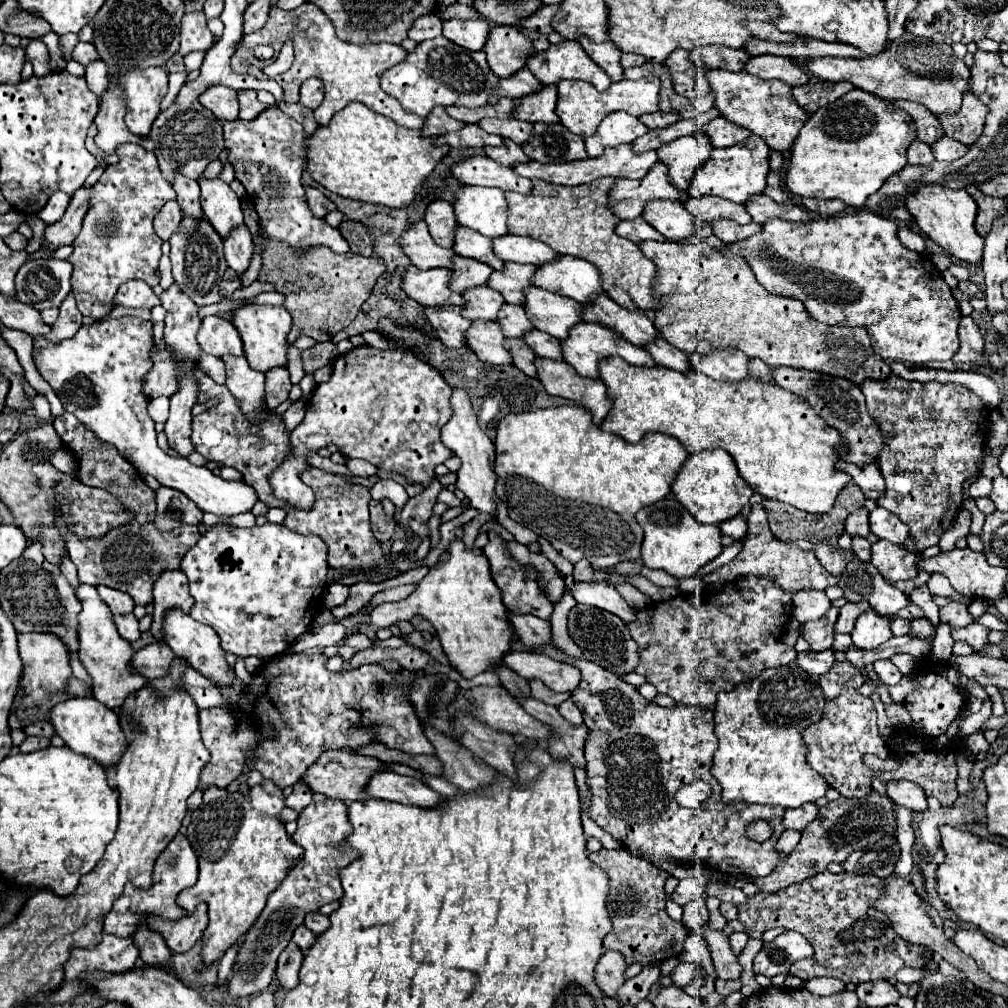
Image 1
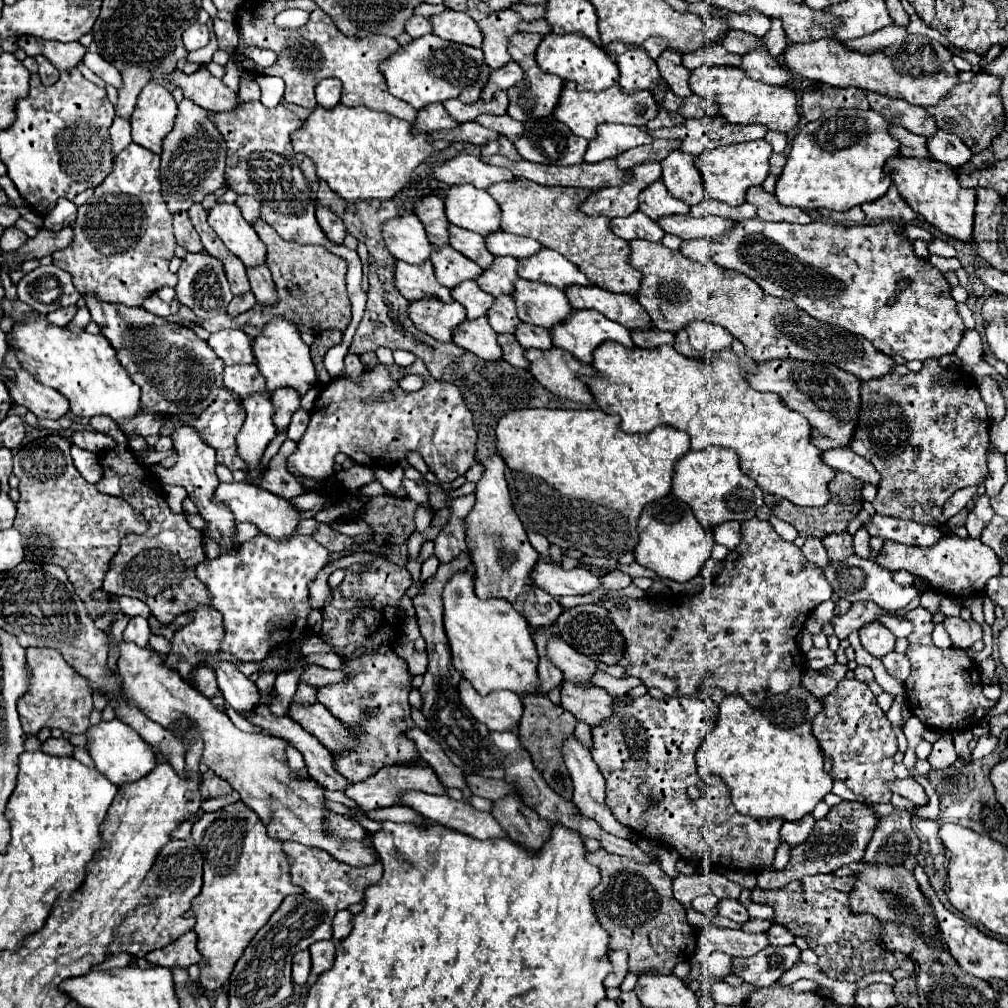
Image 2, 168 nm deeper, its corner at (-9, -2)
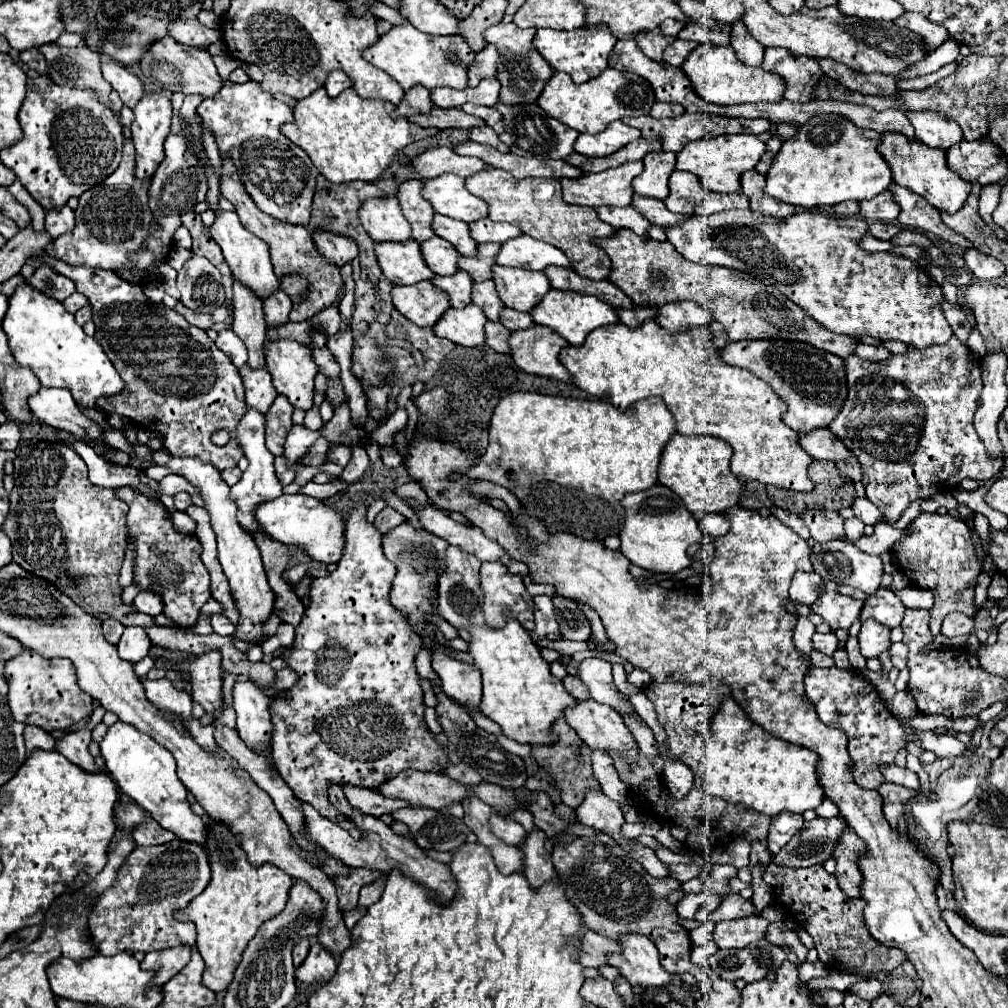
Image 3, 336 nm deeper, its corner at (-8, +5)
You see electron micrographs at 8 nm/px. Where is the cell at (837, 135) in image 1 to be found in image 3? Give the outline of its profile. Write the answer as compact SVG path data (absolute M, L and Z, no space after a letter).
M817 115L807 121L805 135L797 133L787 139L777 153L769 173L765 193L795 207L837 205L847 199L873 199L891 183L891 171L877 147L881 135L871 129L859 129L839 115Z

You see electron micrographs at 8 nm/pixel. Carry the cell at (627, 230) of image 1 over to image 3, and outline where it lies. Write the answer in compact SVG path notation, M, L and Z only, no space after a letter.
M603 205L597 209L597 215L601 221L613 225L615 229L631 229L637 235L647 235L651 223L647 221L645 215L639 213L639 209L635 209L633 205L629 207L611 207L611 205Z

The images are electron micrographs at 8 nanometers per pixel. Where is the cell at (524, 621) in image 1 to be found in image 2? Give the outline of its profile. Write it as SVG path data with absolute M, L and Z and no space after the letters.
M558 636L550 638L548 642L548 658L564 672L564 680L576 686L588 686L592 682L594 672L598 670L594 660L576 652Z

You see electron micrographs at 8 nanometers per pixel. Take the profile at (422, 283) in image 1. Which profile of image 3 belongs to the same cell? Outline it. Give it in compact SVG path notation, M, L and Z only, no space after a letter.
M413 239L405 243L375 243L375 253L381 271L395 285L415 285L435 277L423 259L419 243Z

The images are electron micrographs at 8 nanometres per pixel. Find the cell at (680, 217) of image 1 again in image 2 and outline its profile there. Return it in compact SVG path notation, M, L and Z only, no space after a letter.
M662 180L652 182L652 186L648 186L640 194L640 210L652 220L658 220L660 216L668 216L668 214L688 214L690 212L690 208L684 206L684 202L668 194Z

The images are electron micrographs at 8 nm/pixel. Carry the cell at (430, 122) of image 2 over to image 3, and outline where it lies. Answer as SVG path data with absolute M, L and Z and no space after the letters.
M417 85L405 93L405 97L397 105L395 113L401 117L409 117L409 115L419 115L419 113L427 115L433 109L435 109L435 103L431 103L431 93L425 87Z

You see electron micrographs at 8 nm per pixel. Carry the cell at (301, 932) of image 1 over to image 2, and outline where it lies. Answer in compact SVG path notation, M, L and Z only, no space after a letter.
M320 940L320 942L314 942L310 946L310 954L312 954L312 976L316 978L322 972L332 968L334 956L336 956L336 948L334 948L332 940Z

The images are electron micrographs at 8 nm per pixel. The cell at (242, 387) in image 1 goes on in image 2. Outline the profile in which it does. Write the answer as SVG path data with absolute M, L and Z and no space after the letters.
M256 394L246 398L246 420L236 436L236 448L240 458L248 464L248 484L258 486L264 470L262 470L262 454L266 446L276 436L276 428L272 422L272 402L268 394Z

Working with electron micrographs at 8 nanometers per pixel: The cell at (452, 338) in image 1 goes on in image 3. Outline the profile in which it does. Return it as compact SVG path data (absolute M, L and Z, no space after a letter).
M431 281L417 285L395 285L391 289L391 297L395 309L419 327L433 327L451 307L447 293L439 291L439 287Z

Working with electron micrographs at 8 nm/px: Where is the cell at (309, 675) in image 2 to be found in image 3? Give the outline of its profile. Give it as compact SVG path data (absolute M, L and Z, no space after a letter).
M285 667L285 669L281 669L281 671L277 671L277 689L279 687L293 687L295 683L299 681L299 675L297 675L297 671L293 671L293 669L289 669L289 667Z

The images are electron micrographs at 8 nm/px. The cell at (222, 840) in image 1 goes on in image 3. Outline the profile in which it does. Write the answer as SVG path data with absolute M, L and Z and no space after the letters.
M211 819L207 823L207 841L203 847L211 865L211 883L203 895L197 895L185 909L179 909L175 917L197 925L197 951L205 961L203 985L217 993L225 991L231 983L241 953L255 937L261 923L283 911L293 887L293 877L275 865L265 863L261 867L253 867L241 847L241 835L235 835L229 825L221 821Z

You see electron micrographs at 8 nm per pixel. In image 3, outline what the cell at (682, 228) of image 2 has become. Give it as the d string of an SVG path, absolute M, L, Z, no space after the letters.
M635 195L631 205L635 205L653 225L659 225L659 227L673 227L673 225L679 225L685 219L689 219L689 215L675 215L673 211L667 211L663 201L651 199L651 197Z

